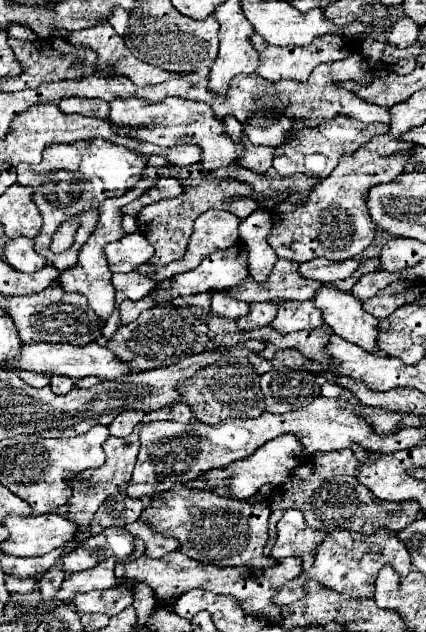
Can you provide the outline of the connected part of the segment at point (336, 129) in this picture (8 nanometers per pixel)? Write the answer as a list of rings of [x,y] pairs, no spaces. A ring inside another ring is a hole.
[[[336,115],[334,119],[328,119],[324,123],[320,123],[318,127],[306,127],[302,121],[296,121],[294,129],[286,133],[286,141],[282,145],[278,145],[274,149],[274,171],[282,173],[282,175],[294,175],[294,173],[304,173],[316,179],[324,179],[330,175],[330,171],[338,165],[340,157],[344,153],[352,155],[358,147],[362,147],[364,143],[370,141],[370,137],[386,133],[388,125],[384,123],[362,123],[350,117],[342,117]],[[314,157],[314,163],[308,163],[308,159]]]

